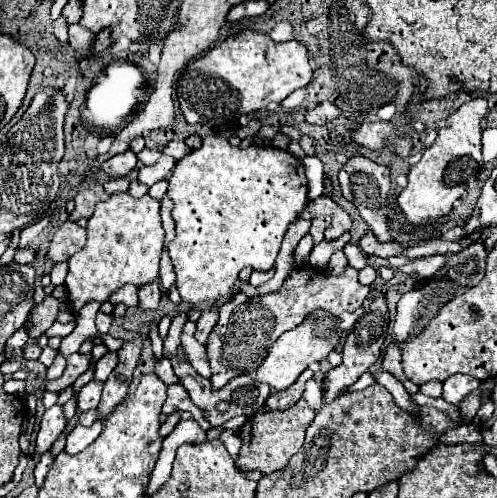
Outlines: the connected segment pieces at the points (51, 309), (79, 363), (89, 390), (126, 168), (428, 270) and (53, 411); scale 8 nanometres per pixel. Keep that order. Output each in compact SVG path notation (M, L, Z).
M47 295L43 303L39 303L39 305L33 307L33 311L31 311L33 325L31 325L31 329L27 329L29 337L35 337L37 339L39 335L43 335L55 323L57 313L59 313L59 305L61 305L59 299Z
M81 353L69 355L69 357L67 357L67 369L63 371L63 375L61 375L59 379L47 383L45 389L47 389L47 391L53 391L53 393L61 393L63 389L71 387L73 381L89 369L89 365L91 365L91 355L89 355L89 353L87 353L87 355L81 355Z
M89 381L89 383L79 391L79 397L77 397L77 407L79 407L79 411L95 409L95 407L99 405L99 399L101 399L101 389L103 389L101 383Z
M129 149L129 151L125 151L125 153L121 153L121 155L115 155L115 157L111 157L109 161L105 161L105 163L101 165L101 169L103 169L111 179L117 179L117 177L129 175L129 173L135 169L135 165L137 165L137 155Z
M431 255L431 257L421 257L415 261L409 261L407 265L399 267L399 269L409 275L417 275L423 279L433 277L433 273L437 273L437 269L441 269L441 265L445 265L447 257L445 255Z
M53 405L51 409L45 411L41 425L39 425L39 433L37 433L37 443L35 443L35 455L43 455L51 449L51 445L57 441L57 437L63 433L65 429L65 417L63 417L63 407L61 405Z

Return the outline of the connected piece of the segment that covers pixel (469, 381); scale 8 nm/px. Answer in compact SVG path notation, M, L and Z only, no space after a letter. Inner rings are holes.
M453 375L449 377L445 383L443 383L443 399L447 403L453 403L453 405L459 405L469 393L475 393L479 389L481 381L477 381L475 377L469 377L469 375Z

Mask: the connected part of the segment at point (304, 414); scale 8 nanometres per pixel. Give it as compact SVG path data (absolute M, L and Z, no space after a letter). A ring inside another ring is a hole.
M299 399L293 407L285 411L259 409L251 419L245 421L245 425L239 431L239 437L243 439L239 461L237 461L239 467L245 471L259 469L261 473L273 473L273 471L283 469L289 463L289 459L301 449L305 441L305 431L309 423L313 421L313 417L315 417L315 411L303 399Z

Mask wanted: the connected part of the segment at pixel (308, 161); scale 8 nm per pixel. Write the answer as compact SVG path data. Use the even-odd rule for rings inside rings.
M306 156L301 160L305 167L305 175L308 181L308 198L310 200L317 199L323 192L323 176L324 170L322 162L316 156Z

